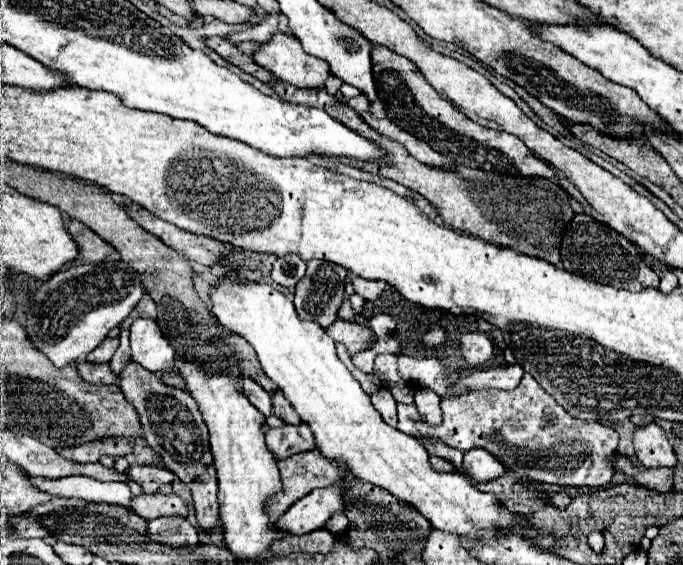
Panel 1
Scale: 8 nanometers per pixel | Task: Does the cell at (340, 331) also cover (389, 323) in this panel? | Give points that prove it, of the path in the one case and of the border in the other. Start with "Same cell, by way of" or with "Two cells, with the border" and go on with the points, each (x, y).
Two cells, with the border (363, 320), (367, 322), (367, 324), (372, 328), (372, 331), (376, 334), (377, 338)

